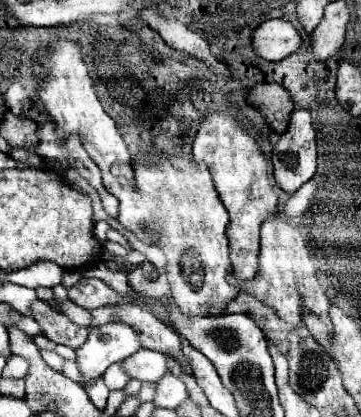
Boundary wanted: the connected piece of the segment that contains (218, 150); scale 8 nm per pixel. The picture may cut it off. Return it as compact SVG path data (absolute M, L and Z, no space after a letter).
M209 113L207 119L199 125L191 151L195 161L203 161L207 165L217 191L221 193L221 201L229 211L229 243L235 275L241 281L249 281L259 273L259 229L267 219L275 215L279 199L269 163L259 151L255 137L251 137L241 123L219 113Z

